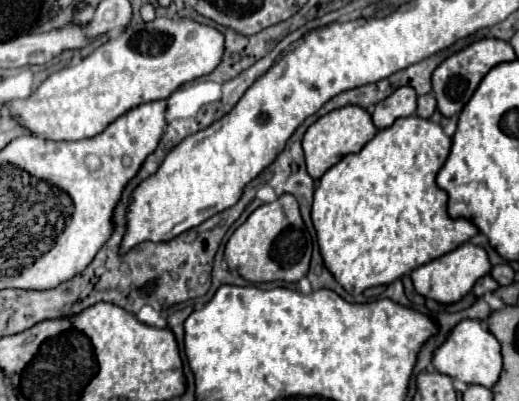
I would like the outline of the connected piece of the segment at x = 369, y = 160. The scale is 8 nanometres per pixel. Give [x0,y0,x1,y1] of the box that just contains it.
[312,115,478,295]

